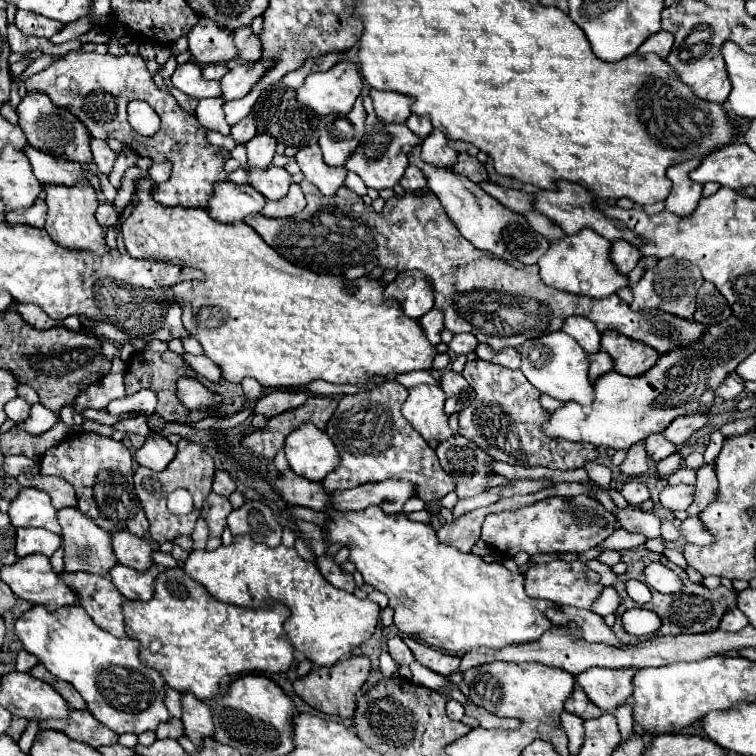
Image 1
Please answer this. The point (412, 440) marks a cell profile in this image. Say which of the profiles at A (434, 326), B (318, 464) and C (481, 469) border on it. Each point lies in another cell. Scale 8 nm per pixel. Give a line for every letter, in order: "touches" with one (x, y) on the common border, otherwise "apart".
A: apart
B: touches (337, 450)
C: touches (444, 470)

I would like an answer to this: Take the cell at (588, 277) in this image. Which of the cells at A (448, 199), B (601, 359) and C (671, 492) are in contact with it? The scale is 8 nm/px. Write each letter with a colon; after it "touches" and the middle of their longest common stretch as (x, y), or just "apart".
A: touches (544, 252)
B: apart
C: apart

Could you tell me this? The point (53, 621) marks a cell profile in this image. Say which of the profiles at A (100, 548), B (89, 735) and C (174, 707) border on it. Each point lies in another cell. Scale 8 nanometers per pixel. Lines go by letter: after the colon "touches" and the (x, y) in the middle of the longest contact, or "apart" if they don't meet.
A: apart
B: touches (101, 723)
C: touches (164, 702)

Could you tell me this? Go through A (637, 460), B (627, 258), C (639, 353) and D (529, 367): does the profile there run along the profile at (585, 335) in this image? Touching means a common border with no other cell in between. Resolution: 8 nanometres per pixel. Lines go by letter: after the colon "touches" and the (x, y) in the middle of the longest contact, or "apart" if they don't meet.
A: apart
B: apart
C: touches (600, 340)
D: touches (575, 340)

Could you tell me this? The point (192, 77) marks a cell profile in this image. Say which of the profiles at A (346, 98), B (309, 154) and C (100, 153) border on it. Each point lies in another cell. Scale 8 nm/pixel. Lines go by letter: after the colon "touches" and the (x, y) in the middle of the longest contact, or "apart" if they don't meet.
A: apart
B: apart
C: apart

